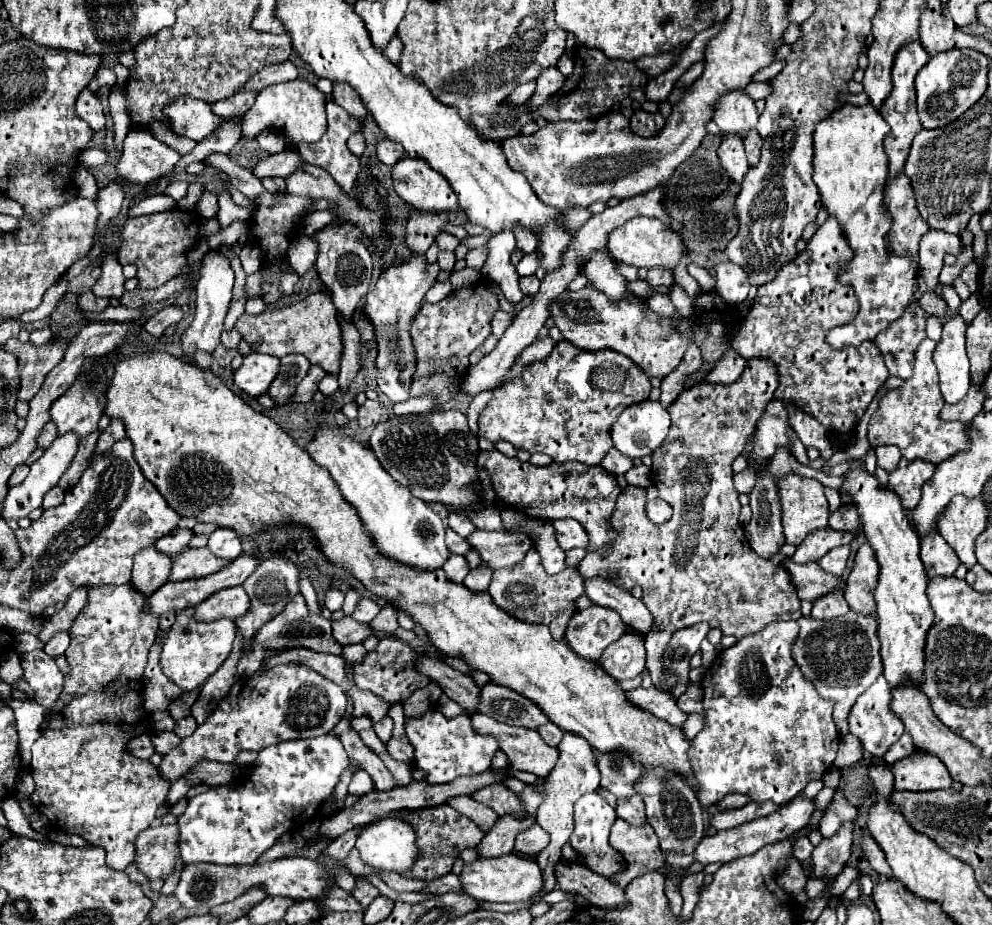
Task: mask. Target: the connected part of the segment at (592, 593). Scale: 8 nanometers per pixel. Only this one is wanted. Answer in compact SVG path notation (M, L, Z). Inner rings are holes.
M592 578L584 582L586 582L586 596L598 606L608 606L616 610L622 616L624 624L630 626L634 632L648 634L650 630L654 630L654 616L652 612L648 612L642 600L634 598L630 592L616 588L614 584L602 578Z

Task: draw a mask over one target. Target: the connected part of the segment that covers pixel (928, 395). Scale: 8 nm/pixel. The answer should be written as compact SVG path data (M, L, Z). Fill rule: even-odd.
M924 338L922 344L916 348L916 362L914 362L914 376L908 378L898 390L888 392L882 400L878 410L872 414L868 424L868 440L870 446L884 446L894 444L900 448L902 456L908 460L922 458L932 464L940 464L948 456L966 450L966 426L962 422L944 422L938 418L938 412L944 404L944 398L938 388L938 372L932 362L932 352L936 342Z

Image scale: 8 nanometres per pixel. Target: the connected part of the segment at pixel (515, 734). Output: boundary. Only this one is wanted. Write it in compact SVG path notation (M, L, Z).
M474 714L472 726L478 732L498 738L500 750L508 754L510 764L516 770L526 770L536 776L546 776L548 768L554 768L558 760L558 748L546 744L536 730L508 726L484 714Z

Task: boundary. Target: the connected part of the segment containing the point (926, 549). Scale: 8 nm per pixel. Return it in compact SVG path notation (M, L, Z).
M928 532L920 538L920 556L928 578L952 576L960 566L958 556L954 556L954 550L938 532Z

